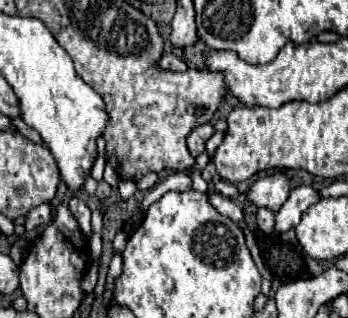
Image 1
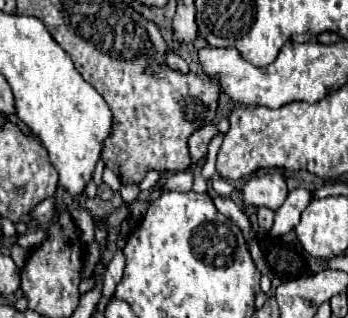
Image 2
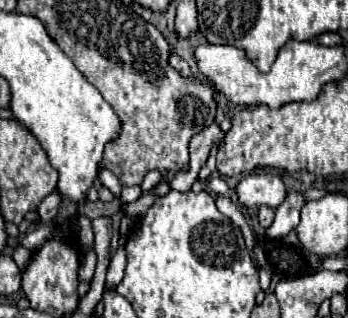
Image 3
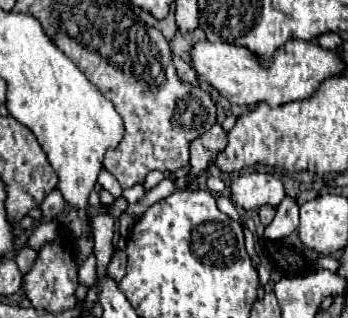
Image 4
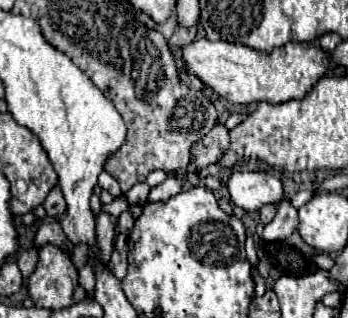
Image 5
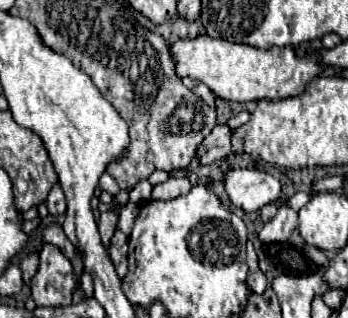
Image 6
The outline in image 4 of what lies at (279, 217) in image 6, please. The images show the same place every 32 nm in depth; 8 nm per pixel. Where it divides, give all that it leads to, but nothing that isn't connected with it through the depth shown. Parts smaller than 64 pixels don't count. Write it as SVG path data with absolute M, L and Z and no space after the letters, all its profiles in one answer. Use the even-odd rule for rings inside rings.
M286 196L282 200L282 204L276 208L276 216L272 220L270 226L266 226L264 236L270 240L282 240L288 234L292 234L292 230L298 228L298 198L296 196Z

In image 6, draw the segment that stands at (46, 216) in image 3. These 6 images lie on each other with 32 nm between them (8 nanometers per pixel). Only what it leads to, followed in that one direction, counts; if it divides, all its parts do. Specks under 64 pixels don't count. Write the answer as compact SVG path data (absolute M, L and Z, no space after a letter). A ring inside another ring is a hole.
M54 184L52 192L46 198L46 208L50 216L60 216L66 212L66 200L64 200L64 192L60 188L60 184Z

